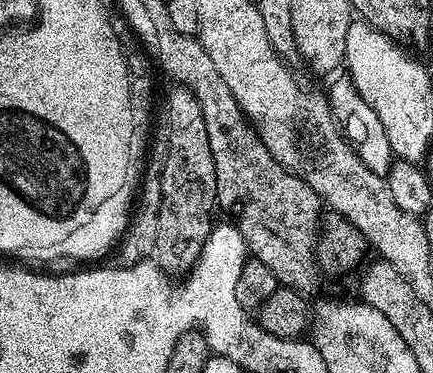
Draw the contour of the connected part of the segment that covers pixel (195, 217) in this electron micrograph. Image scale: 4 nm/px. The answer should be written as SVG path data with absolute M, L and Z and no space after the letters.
M178 84L172 85L172 90L163 98L163 115L157 118L157 134L163 137L163 171L159 174L159 182L157 188L161 192L161 220L157 224L157 244L153 255L154 261L168 275L175 276L178 270L186 271L188 267L194 263L198 253L203 248L203 241L211 234L213 219L211 213L215 210L215 197L217 197L217 172L213 164L213 152L209 148L209 136L205 132L205 116L201 116L201 104L197 104L197 96L193 96L193 92L189 92L189 88Z

